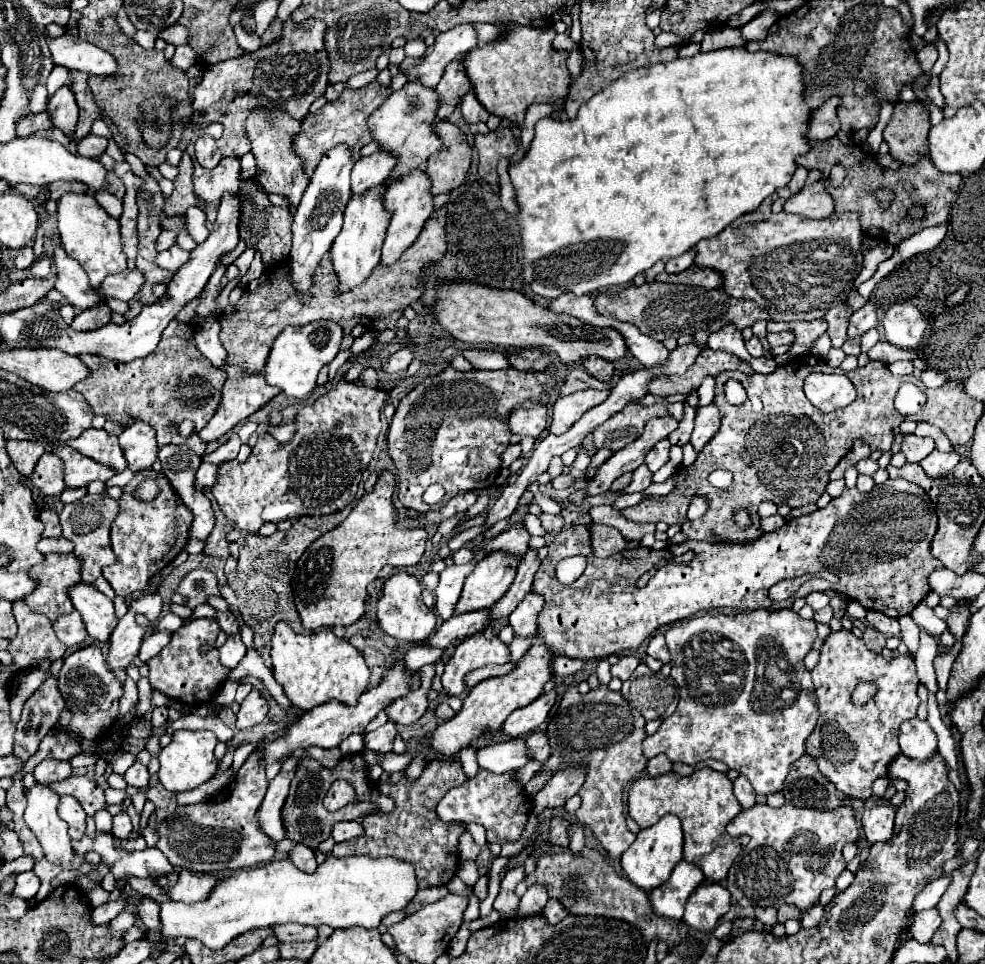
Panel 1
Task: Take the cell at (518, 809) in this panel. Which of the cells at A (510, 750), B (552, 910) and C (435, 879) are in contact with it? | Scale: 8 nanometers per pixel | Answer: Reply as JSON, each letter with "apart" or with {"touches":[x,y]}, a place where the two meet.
{"A":{"touches":[493,772]},"B":"apart","C":{"touches":[440,800]}}

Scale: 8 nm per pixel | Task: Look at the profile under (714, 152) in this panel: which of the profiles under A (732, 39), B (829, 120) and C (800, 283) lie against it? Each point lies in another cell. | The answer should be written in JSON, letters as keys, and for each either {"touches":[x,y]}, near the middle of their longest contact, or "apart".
{"A":{"touches":[723,48]},"B":{"touches":[806,126]},"C":{"touches":[711,236]}}

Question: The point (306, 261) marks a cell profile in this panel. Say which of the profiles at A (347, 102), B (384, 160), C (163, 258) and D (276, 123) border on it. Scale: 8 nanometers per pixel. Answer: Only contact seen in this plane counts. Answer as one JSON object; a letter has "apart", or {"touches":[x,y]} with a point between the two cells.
{"A":{"touches":[328,150]},"B":{"touches":[349,179]},"C":"apart","D":{"touches":[302,194]}}

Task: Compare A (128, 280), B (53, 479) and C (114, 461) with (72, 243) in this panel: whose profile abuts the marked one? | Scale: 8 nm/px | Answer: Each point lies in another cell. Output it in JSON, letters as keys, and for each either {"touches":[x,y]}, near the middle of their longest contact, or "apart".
{"A":{"touches":[108,275]},"B":"apart","C":"apart"}

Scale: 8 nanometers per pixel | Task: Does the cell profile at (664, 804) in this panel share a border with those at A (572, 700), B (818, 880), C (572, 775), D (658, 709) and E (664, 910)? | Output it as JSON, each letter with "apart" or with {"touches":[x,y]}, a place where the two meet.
{"A":{"touches":[636,779]},"B":{"touches":[735,835]},"C":"apart","D":"apart","E":{"touches":[696,866]}}

